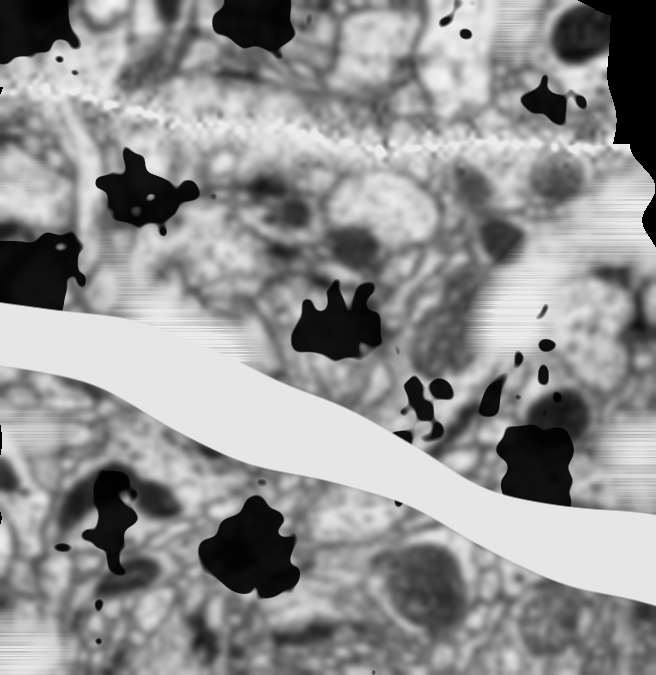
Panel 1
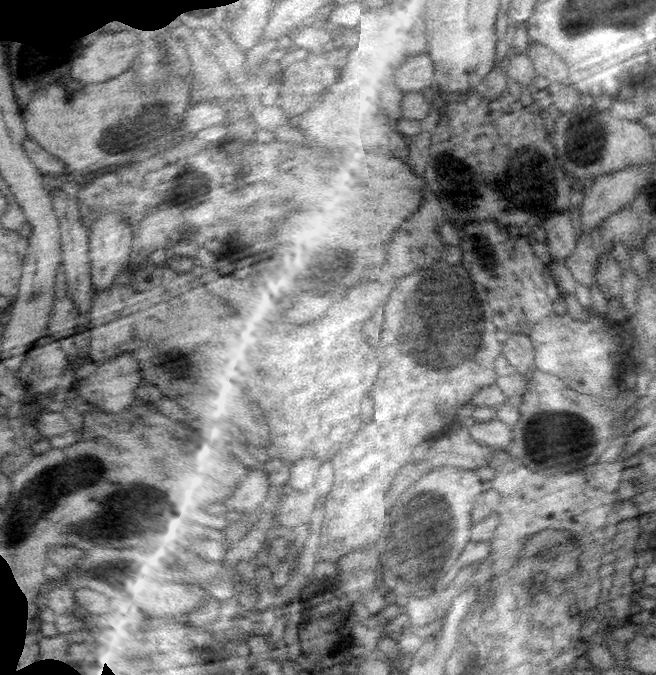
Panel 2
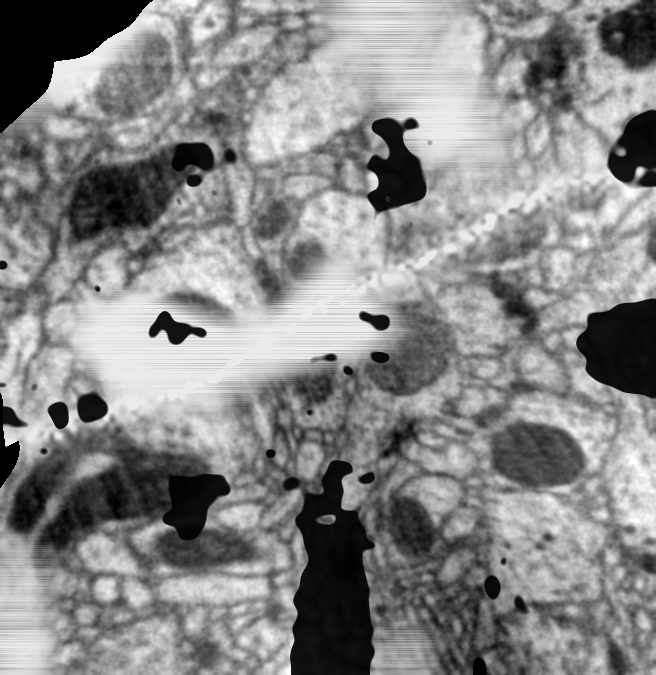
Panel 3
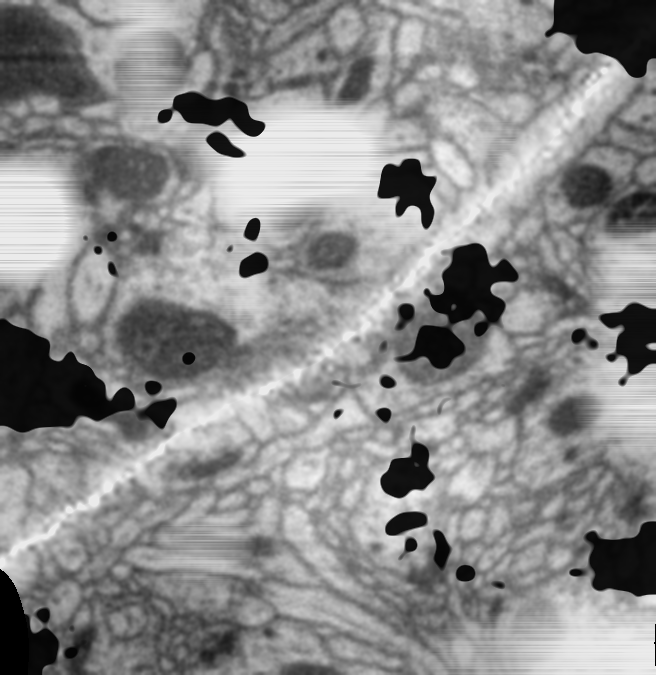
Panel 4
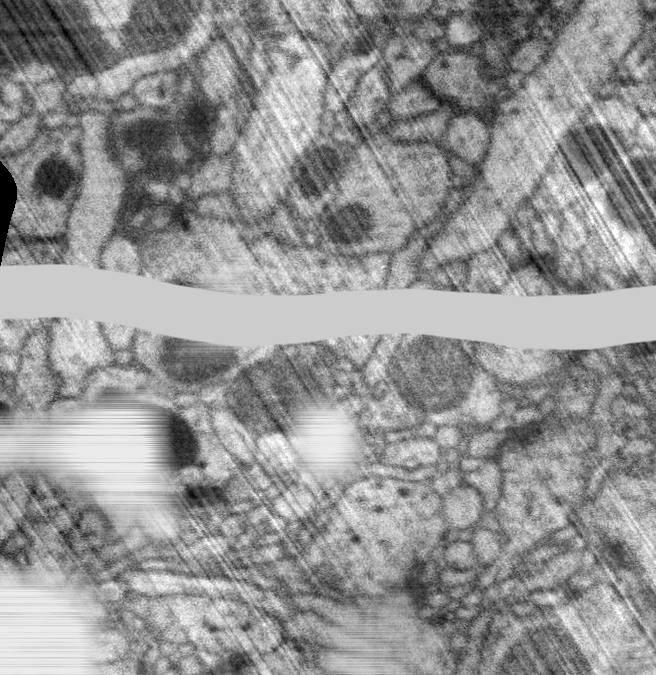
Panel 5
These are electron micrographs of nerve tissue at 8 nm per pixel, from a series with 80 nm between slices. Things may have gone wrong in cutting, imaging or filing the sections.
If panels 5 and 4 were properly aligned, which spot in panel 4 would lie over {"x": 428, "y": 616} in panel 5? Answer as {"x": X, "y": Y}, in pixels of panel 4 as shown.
{"x": 449, "y": 595}

